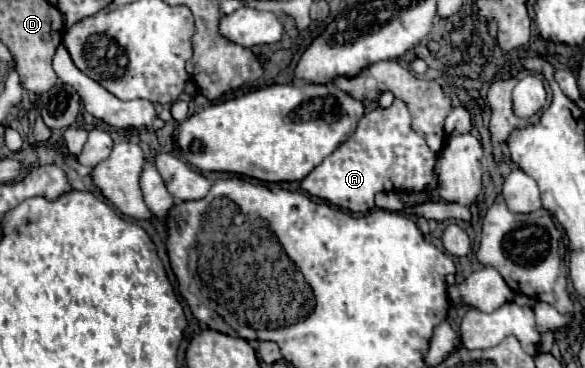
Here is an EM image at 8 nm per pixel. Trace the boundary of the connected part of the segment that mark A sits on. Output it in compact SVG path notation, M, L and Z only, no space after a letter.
M395 100L389 110L373 110L365 114L345 144L327 156L305 180L301 188L321 200L327 200L341 210L369 212L377 192L411 192L433 188L435 160L425 140L409 128L409 110L401 100Z

